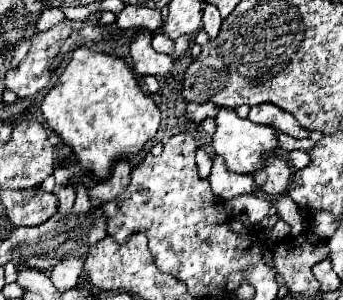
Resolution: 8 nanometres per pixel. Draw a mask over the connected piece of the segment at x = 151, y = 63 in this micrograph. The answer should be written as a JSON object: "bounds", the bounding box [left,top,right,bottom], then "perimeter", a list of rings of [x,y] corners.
{"bounds":[131,33,173,75],"perimeter":[[[139,33],[135,39],[131,39],[131,57],[133,67],[139,75],[165,75],[173,67],[173,57],[157,53],[151,47],[151,33]]]}

